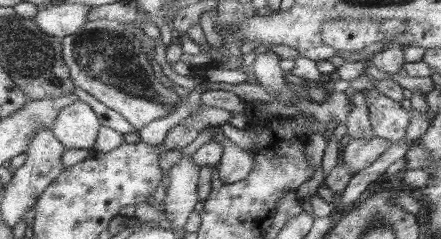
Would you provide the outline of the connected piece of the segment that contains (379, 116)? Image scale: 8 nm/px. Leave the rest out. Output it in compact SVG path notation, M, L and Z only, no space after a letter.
M366 89L364 99L368 107L368 121L376 137L388 139L390 145L406 137L408 113L400 107L400 103L384 97L376 89L370 89L370 91Z

